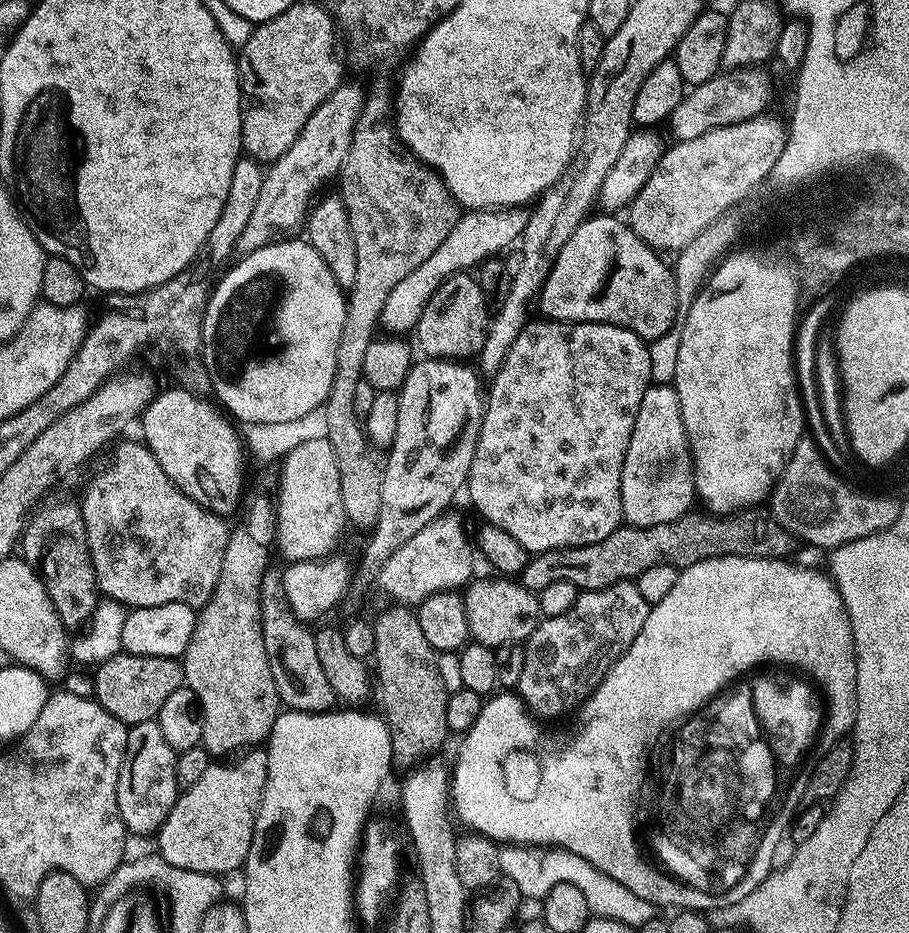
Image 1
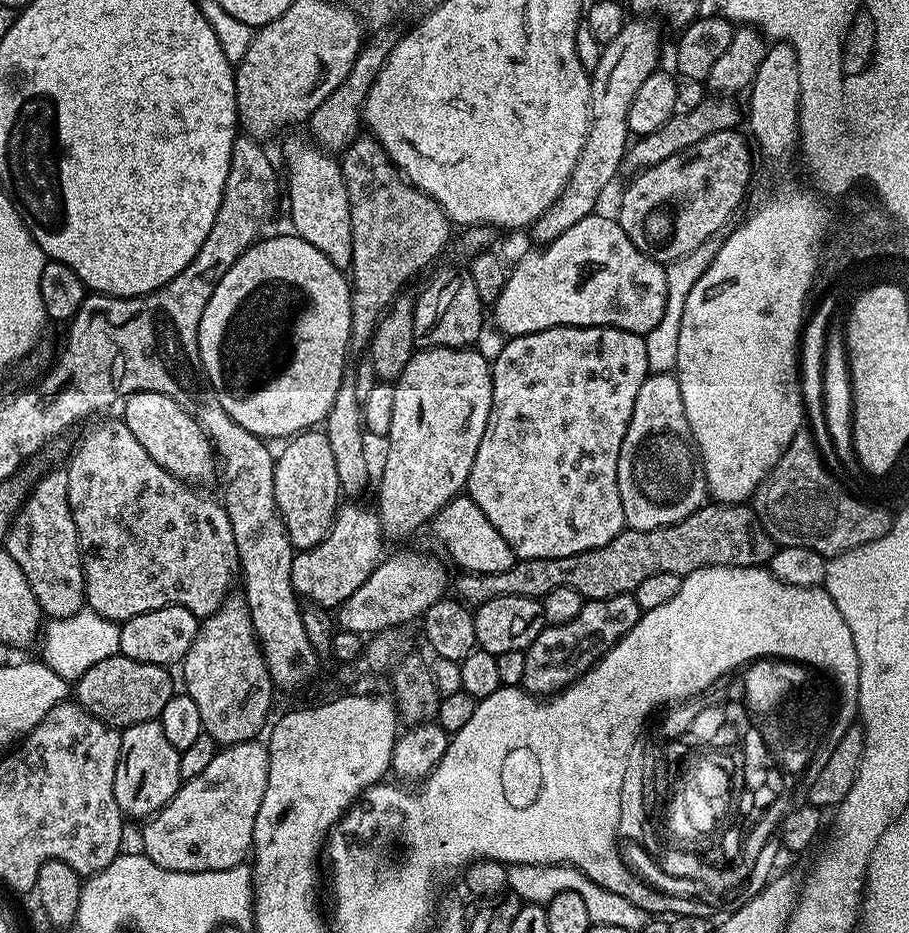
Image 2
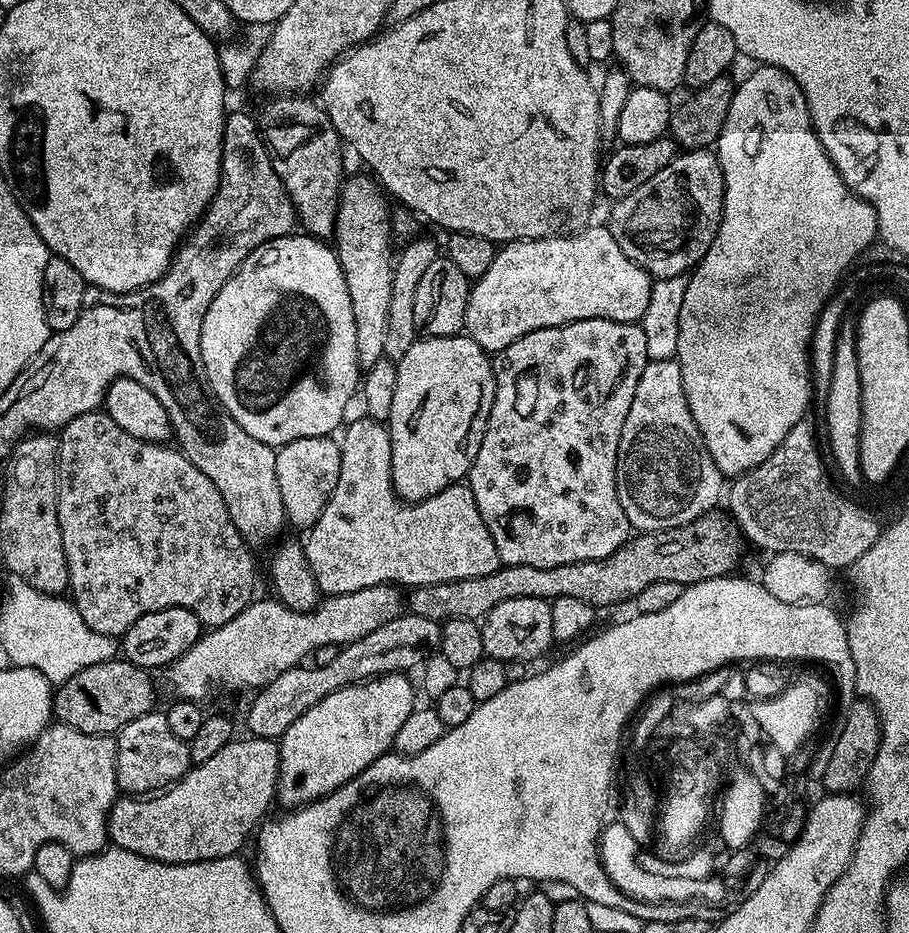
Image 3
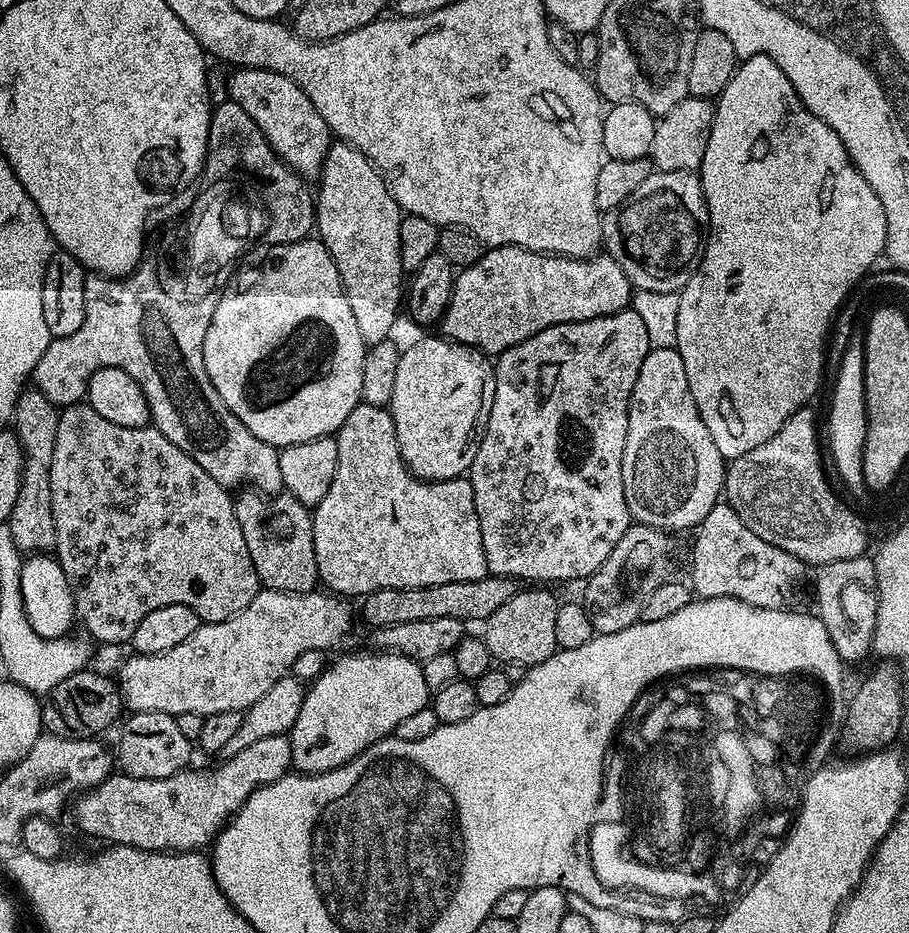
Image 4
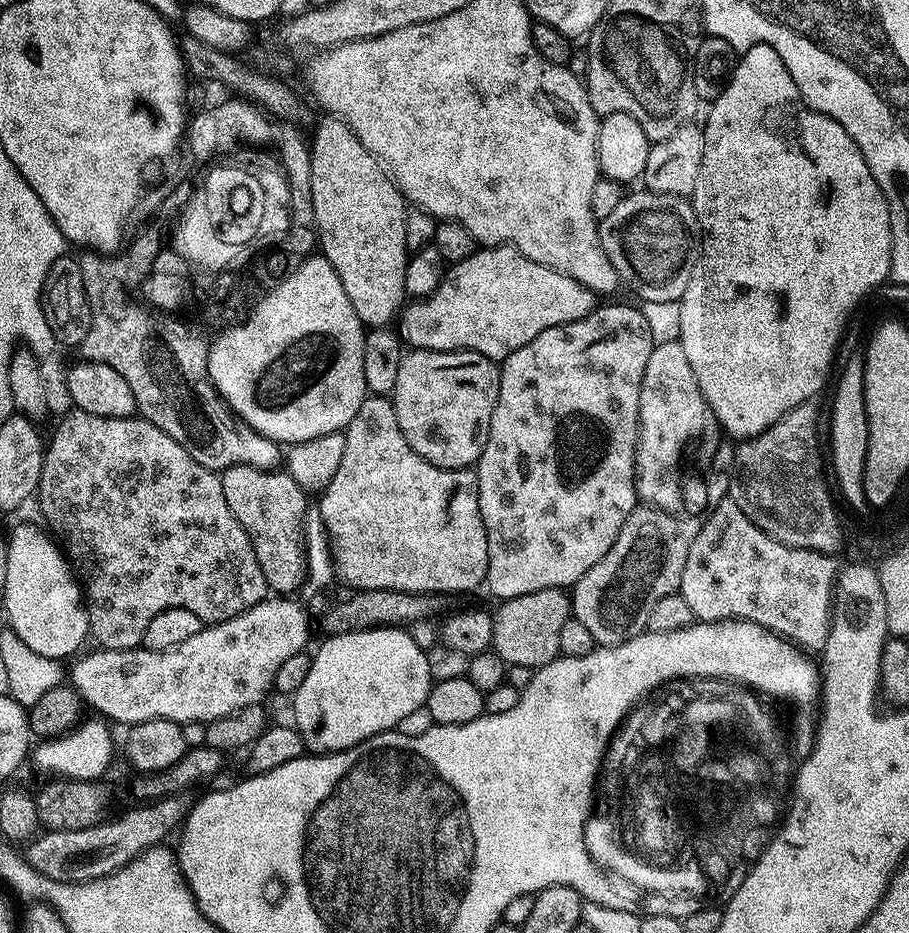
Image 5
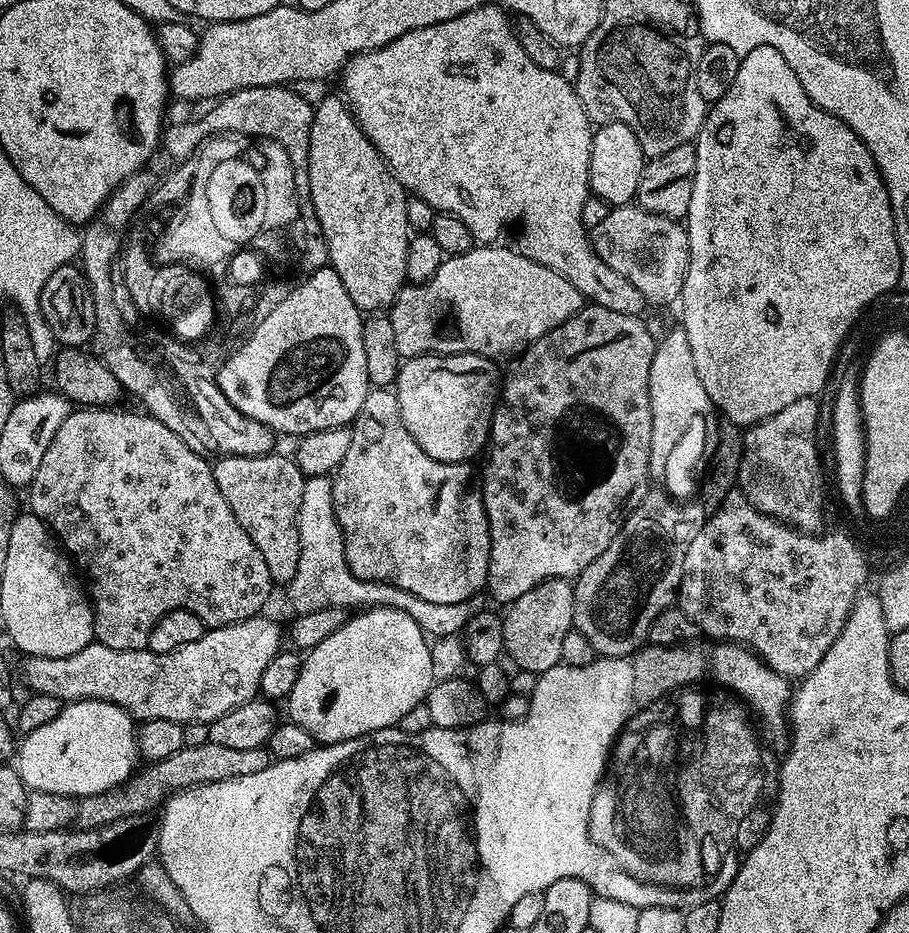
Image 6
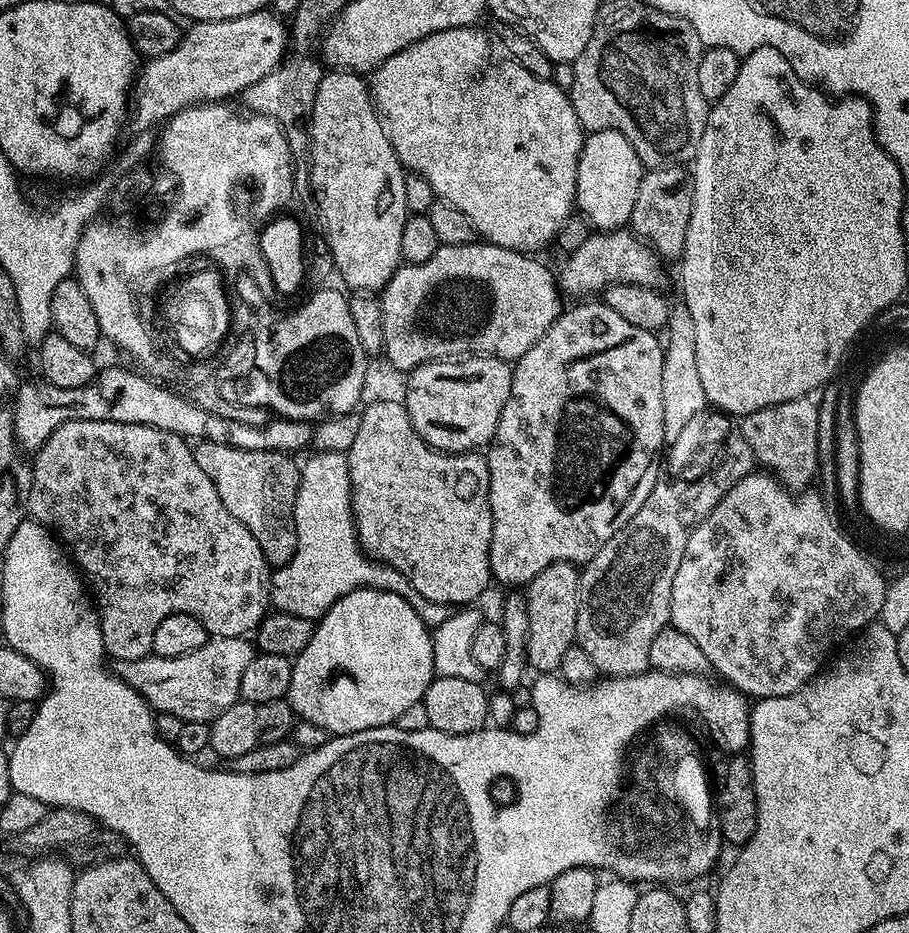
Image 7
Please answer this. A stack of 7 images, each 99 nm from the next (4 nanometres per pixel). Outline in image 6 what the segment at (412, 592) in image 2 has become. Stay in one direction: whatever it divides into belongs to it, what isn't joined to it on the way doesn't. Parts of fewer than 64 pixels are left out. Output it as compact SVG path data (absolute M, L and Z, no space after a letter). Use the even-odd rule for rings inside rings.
M267 615L251 616L248 620L243 620L237 624L227 624L221 628L208 628L202 638L198 638L198 642L189 642L188 645L182 646L173 652L166 654L158 654L147 650L110 650L110 646L102 646L95 642L87 644L82 650L78 650L78 654L70 654L66 658L46 658L45 656L28 656L24 664L24 681L27 687L33 693L38 695L52 695L61 702L71 702L73 700L101 700L102 702L110 702L117 704L119 708L124 708L137 721L145 720L169 720L170 722L178 722L179 724L211 724L212 721L222 718L222 714L226 714L230 710L234 710L238 706L242 706L248 700L253 699L259 693L260 683L262 682L262 673L266 670L266 666L270 663L270 658L274 658L282 650L280 644L280 636L282 640L282 628L279 628L272 620L267 620Z

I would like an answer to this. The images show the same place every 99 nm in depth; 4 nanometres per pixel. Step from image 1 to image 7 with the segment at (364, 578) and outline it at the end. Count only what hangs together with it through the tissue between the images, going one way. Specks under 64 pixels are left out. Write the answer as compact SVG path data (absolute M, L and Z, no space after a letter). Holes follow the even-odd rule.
M469 355L467 358L434 360L407 373L408 389L402 393L402 403L410 414L414 430L429 446L439 452L471 452L492 443L494 430L498 430L498 418L502 418L502 406L510 398L510 382L513 365L496 356Z

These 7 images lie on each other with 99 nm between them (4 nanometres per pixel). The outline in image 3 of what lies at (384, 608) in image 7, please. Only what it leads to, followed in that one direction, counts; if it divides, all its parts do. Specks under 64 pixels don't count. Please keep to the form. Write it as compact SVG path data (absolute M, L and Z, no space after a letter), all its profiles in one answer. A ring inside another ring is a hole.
M394 672L366 680L364 683L348 685L322 698L294 721L278 740L280 777L276 783L276 800L288 804L284 806L311 804L314 800L329 796L335 788L341 788L346 782L362 774L362 770L366 770L366 766L370 766L379 756L385 755L395 745L402 722L410 718L412 709L418 704L417 689L414 684L412 689L407 678L409 677L403 672Z

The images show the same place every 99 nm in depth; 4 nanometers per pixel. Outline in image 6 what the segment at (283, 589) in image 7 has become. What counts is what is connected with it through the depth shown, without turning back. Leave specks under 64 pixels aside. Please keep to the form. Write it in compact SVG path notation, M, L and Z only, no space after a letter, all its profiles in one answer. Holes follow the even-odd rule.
M309 476L302 486L302 506L296 519L300 535L298 574L286 586L293 613L313 612L323 608L346 608L364 610L370 608L393 608L402 610L420 624L420 629L429 637L460 636L467 623L475 615L485 611L483 595L466 598L466 602L426 602L410 590L402 590L386 582L374 582L358 578L346 562L346 550L338 518L334 514L332 482L328 476Z

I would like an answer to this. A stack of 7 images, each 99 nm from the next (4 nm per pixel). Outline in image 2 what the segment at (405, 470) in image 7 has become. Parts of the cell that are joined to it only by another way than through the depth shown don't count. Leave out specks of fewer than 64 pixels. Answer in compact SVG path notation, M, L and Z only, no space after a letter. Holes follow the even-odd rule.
M461 494L452 499L441 512L430 521L430 529L436 535L438 543L444 547L444 552L465 573L481 572L482 574L498 574L502 570L510 570L516 564L514 550L494 530L494 525L482 510L478 510L476 503L467 494ZM341 503L336 509L336 517L332 519L332 530L326 534L326 538L322 538L322 542L313 548L297 551L292 557L290 578L297 597L320 608L339 609L385 559L384 543L386 537L380 517L373 509L371 512L360 504Z

